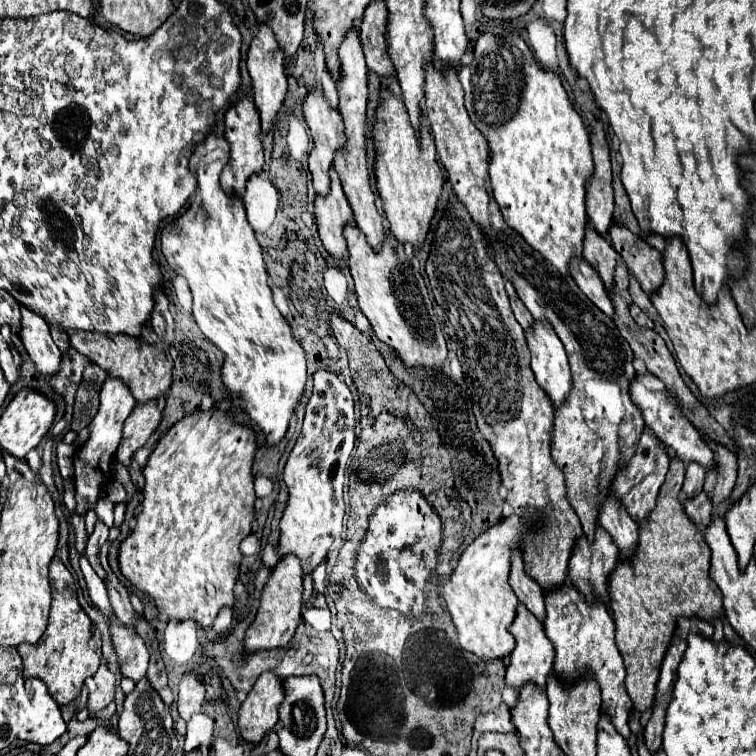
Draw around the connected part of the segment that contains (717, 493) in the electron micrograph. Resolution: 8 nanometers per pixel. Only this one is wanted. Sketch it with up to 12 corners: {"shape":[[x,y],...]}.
{"shape":[[708,440],[714,470],[704,492],[718,504],[736,482],[736,452]]}

